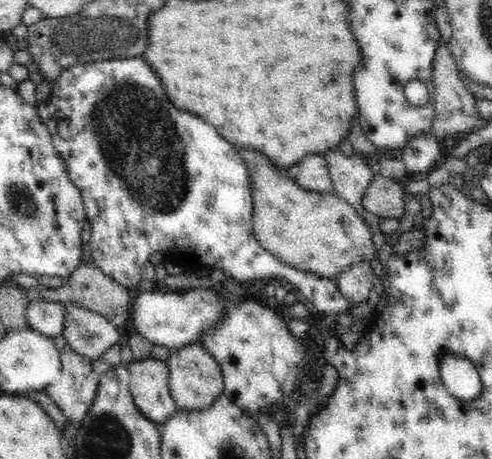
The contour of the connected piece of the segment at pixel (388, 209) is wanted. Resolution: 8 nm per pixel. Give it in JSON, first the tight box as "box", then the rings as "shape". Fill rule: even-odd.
{"box":[361,175,412,220],"shape":[[[374,175],[374,187],[370,187],[370,195],[366,195],[366,203],[361,203],[361,207],[380,219],[400,220],[405,215],[404,199],[412,197],[410,193],[406,194],[404,182]]]}

